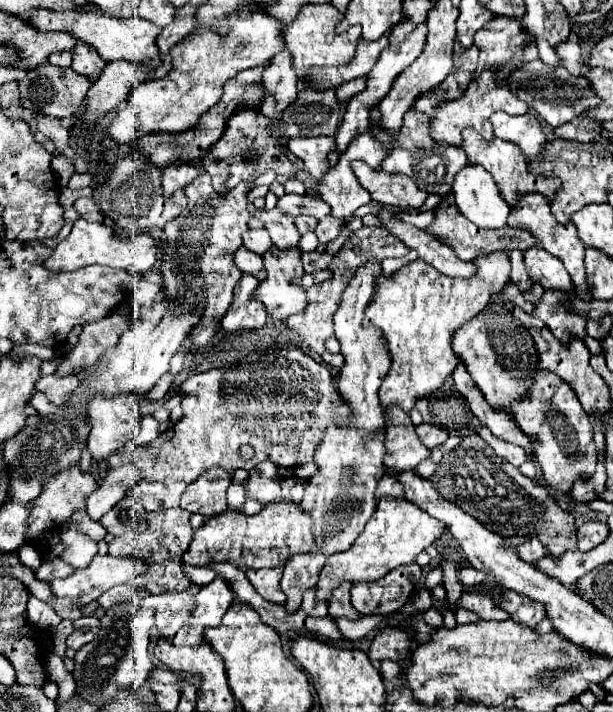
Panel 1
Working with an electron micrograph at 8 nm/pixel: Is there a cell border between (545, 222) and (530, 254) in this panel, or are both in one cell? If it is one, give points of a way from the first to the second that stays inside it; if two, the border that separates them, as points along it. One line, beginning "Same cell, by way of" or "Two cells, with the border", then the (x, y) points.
Two cells, with the border (538, 246), (551, 252), (563, 262), (565, 269), (567, 269), (568, 274), (571, 276), (572, 286), (574, 286), (573, 291)

